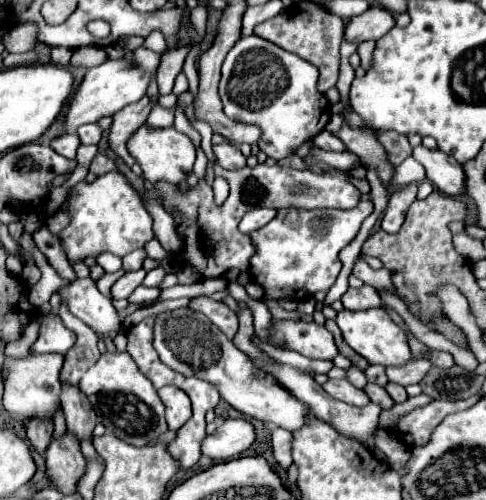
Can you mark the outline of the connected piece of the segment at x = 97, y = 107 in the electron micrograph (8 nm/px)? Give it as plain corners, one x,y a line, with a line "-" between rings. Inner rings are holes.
137,47
133,51
133,61
107,59
105,63
89,69
81,87
75,91
75,95
69,103
69,109
65,115
65,123
67,123
65,133
75,133
77,127
91,123
91,121
97,123
101,117
111,117
113,113
117,113
125,105
139,101
147,93
147,87
157,73
157,67
161,63
161,55
163,53
155,53
147,47

